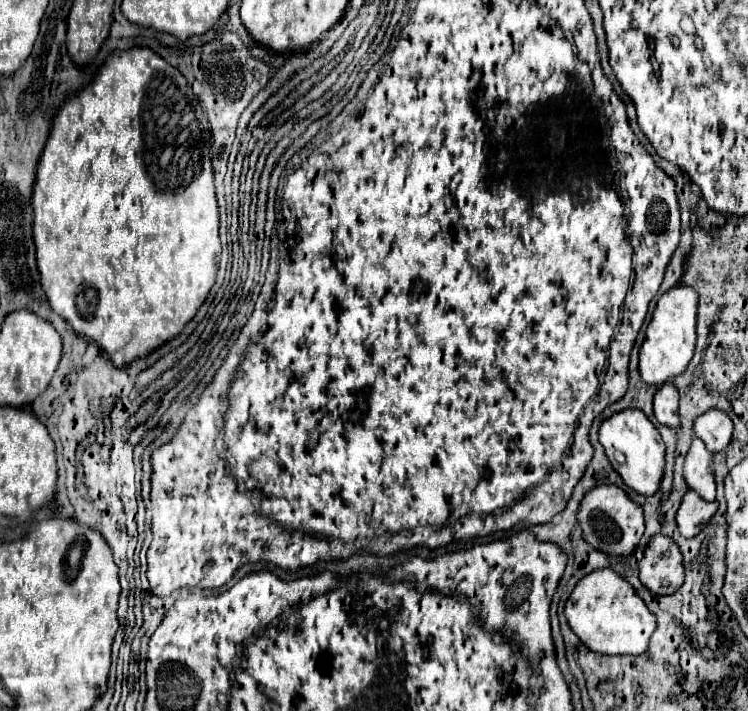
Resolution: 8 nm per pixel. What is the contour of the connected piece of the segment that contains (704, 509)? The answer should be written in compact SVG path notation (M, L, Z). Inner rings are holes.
M688 491L682 499L682 505L676 513L678 529L684 537L694 537L702 531L702 527L716 515L718 501L704 501L696 491Z

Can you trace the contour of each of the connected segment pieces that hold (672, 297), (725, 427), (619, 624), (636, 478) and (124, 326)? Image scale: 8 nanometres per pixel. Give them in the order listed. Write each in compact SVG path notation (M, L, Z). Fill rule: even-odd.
M676 285L658 299L640 347L640 375L648 385L662 385L686 371L696 347L696 311L698 293L688 285Z
M710 409L696 417L694 435L700 437L710 451L722 451L732 437L732 419L720 409Z
M612 569L592 571L590 575L586 575L586 577L582 577L578 581L576 589L572 591L572 595L570 595L568 603L566 603L566 619L568 619L570 627L572 627L572 631L582 639L582 643L590 651L604 653L604 655L642 655L648 649L650 635L656 629L656 617L646 607L642 597L638 597L634 587Z
M620 411L608 417L600 425L600 443L604 445L612 467L628 487L640 495L654 495L660 489L666 465L666 447L658 429L646 419L646 415L642 415L642 411ZM618 453L624 455L624 463L618 461Z
M134 47L120 51L108 57L98 77L66 99L64 107L54 117L54 125L46 147L38 161L36 185L32 195L34 209L34 245L36 245L36 263L40 269L40 281L46 291L50 307L70 323L70 327L82 335L86 341L98 345L102 353L112 361L114 367L124 369L134 359L146 357L166 341L174 339L186 323L198 313L206 301L220 263L220 237L218 237L218 201L214 189L214 171L212 171L212 139L210 123L202 111L198 97L184 79L184 75L168 65L160 55L150 49Z

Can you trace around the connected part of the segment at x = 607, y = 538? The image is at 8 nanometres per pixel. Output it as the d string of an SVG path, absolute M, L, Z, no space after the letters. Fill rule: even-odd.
M600 485L588 491L582 499L578 511L578 525L584 533L584 539L592 547L612 555L632 555L644 533L644 511L624 493L624 489L616 485Z

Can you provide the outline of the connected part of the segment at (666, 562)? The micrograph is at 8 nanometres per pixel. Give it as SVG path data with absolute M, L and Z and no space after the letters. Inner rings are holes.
M652 537L644 559L640 561L640 579L654 595L670 595L682 587L682 553L670 537Z

